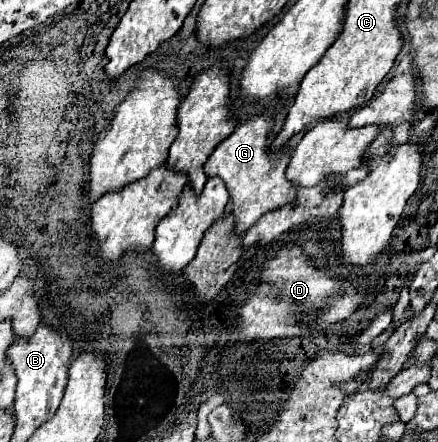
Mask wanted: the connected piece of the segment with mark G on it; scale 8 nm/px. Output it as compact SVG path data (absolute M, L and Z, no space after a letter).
M271 114L251 116L247 122L235 128L235 132L213 150L209 160L205 162L205 176L219 176L229 190L231 196L231 218L235 222L235 234L243 236L261 216L283 208L295 198L295 186L287 182L285 168L289 156L285 152L271 152L267 148L267 134L271 132L273 118Z

